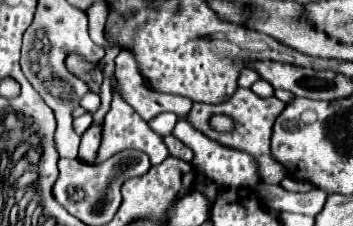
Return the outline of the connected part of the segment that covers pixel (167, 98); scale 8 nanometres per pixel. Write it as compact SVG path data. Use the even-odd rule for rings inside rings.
M121 50L115 58L115 84L119 90L117 94L147 122L161 112L174 112L178 117L185 117L193 105L189 98L156 92L143 86L137 62L127 50Z

